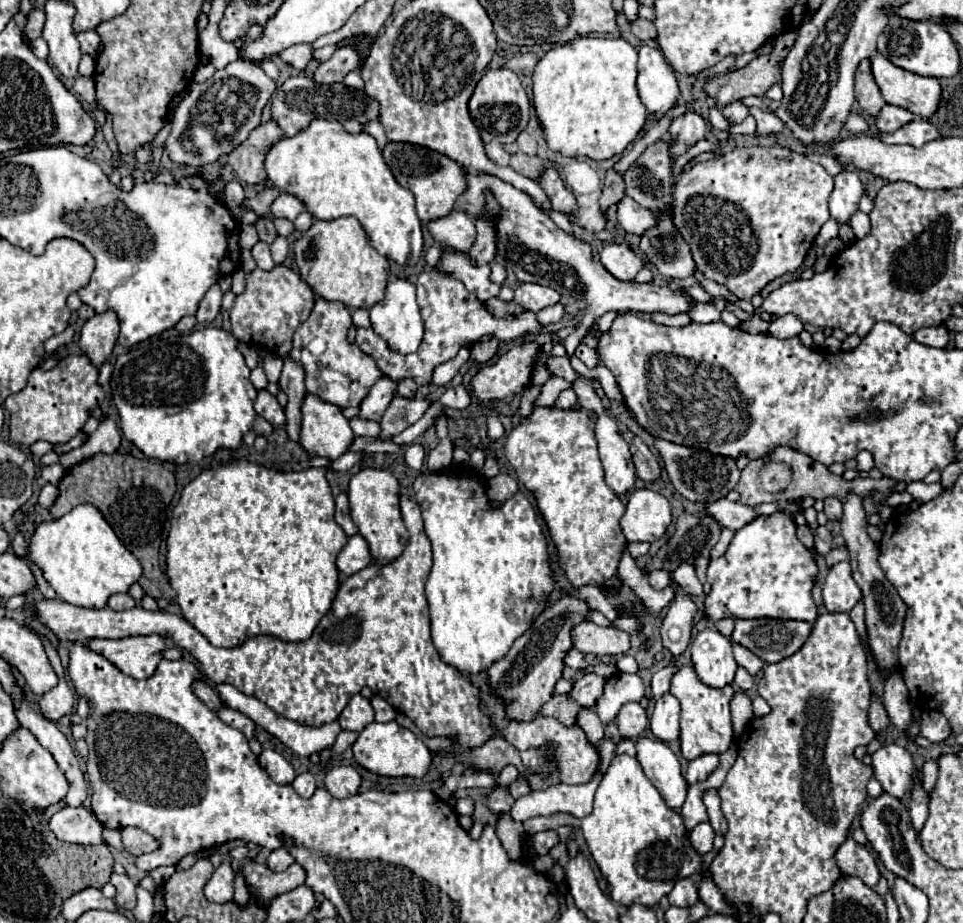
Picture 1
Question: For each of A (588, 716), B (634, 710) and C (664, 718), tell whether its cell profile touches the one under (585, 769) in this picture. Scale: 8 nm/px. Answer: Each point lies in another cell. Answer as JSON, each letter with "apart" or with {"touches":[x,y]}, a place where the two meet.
{"A":{"touches":[586,737]},"B":"apart","C":"apart"}

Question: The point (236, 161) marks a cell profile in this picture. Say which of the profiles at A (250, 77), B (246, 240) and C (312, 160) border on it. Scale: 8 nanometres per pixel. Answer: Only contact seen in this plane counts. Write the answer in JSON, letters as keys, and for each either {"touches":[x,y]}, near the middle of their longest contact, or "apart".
{"A":{"touches":[245,138]},"B":"apart","C":{"touches":[265,156]}}

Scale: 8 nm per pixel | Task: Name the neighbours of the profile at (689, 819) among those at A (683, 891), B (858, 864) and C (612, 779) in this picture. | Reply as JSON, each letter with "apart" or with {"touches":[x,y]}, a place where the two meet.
{"A":"apart","B":"apart","C":{"touches":[683,822]}}

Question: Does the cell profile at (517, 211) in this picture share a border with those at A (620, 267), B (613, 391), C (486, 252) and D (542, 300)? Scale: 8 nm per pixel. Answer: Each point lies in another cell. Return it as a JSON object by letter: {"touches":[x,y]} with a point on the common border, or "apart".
{"A":{"touches":[610,272]},"B":{"touches":[572,365]},"C":{"touches":[494,238]},"D":{"touches":[543,285]}}

